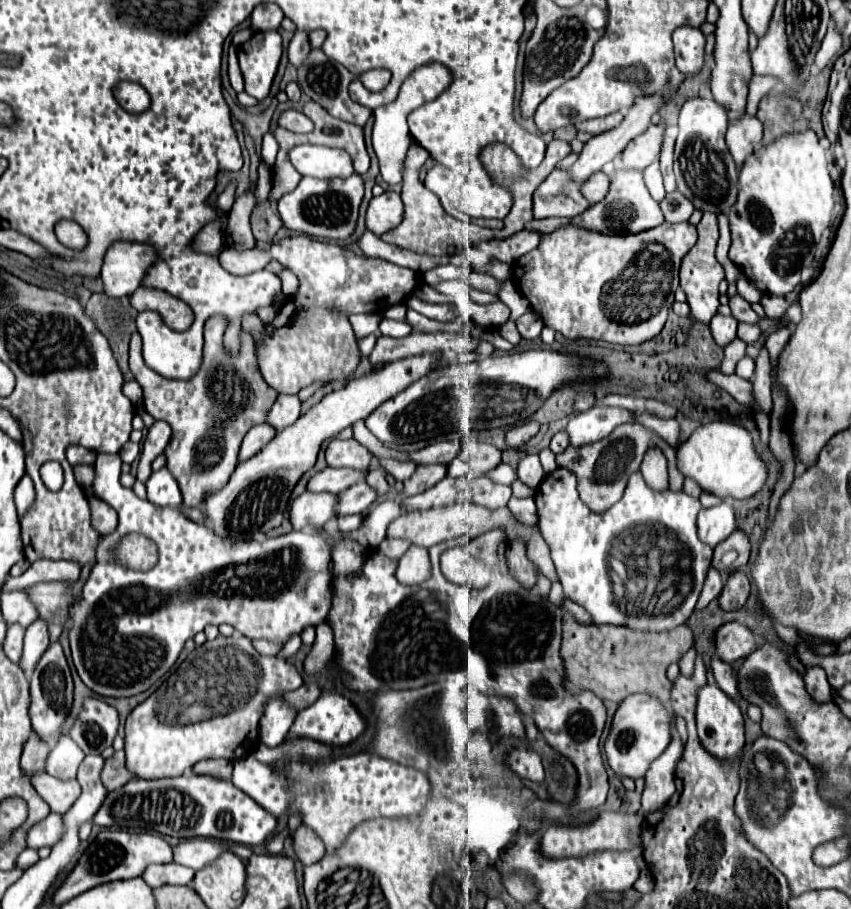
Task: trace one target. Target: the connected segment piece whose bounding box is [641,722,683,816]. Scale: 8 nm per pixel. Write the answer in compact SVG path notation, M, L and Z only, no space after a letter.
M671 722L671 742L667 750L651 762L647 774L645 774L645 790L641 794L641 814L647 816L651 810L659 810L667 804L671 794L675 792L675 766L683 754L683 742L679 738L679 732L675 728L675 722Z

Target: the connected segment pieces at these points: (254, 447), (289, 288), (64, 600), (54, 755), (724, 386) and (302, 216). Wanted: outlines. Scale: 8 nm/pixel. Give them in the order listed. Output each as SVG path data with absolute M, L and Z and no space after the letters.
M265 424L253 426L243 438L241 452L239 452L239 462L245 462L245 460L253 458L273 436L275 436L275 430L271 430L271 426L265 426Z
M291 270L279 272L279 278L281 278L281 282L283 282L283 294L289 296L289 298L295 296L297 290L299 290L299 278L297 278Z
M81 580L73 586L67 586L61 582L41 582L29 588L23 588L23 592L35 604L39 618L49 622L47 626L49 626L51 642L59 640L59 634L66 628L70 628L69 606L75 602L81 588L83 588Z
M59 736L59 740L53 744L47 762L45 762L45 770L47 774L55 776L55 778L75 778L79 764L83 762L85 754L83 750L79 750L79 746L67 736Z
M709 370L707 372L707 380L713 382L715 386L719 386L721 390L729 392L737 402L747 404L747 406L751 404L751 382L739 378L737 374L727 376L721 370Z
M357 174L345 180L303 178L293 192L285 194L279 200L277 210L287 230L317 236L323 240L345 240L355 232L361 200L363 200L363 180Z

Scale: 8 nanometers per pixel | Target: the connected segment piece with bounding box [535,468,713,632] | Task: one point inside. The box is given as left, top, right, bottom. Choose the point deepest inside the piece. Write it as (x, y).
(580, 540)

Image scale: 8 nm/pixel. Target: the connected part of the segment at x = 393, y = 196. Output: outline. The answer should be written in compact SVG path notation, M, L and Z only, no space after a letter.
M385 190L381 196L371 198L367 208L367 228L381 236L391 228L399 226L403 220L403 202L401 196L393 190Z

